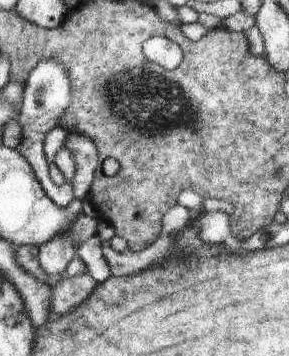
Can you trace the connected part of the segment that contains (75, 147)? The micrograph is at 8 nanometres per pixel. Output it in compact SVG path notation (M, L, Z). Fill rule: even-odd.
M70 133L65 148L69 150L76 164L72 178L73 194L83 201L93 186L94 172L100 167L97 148L89 138L75 133Z

